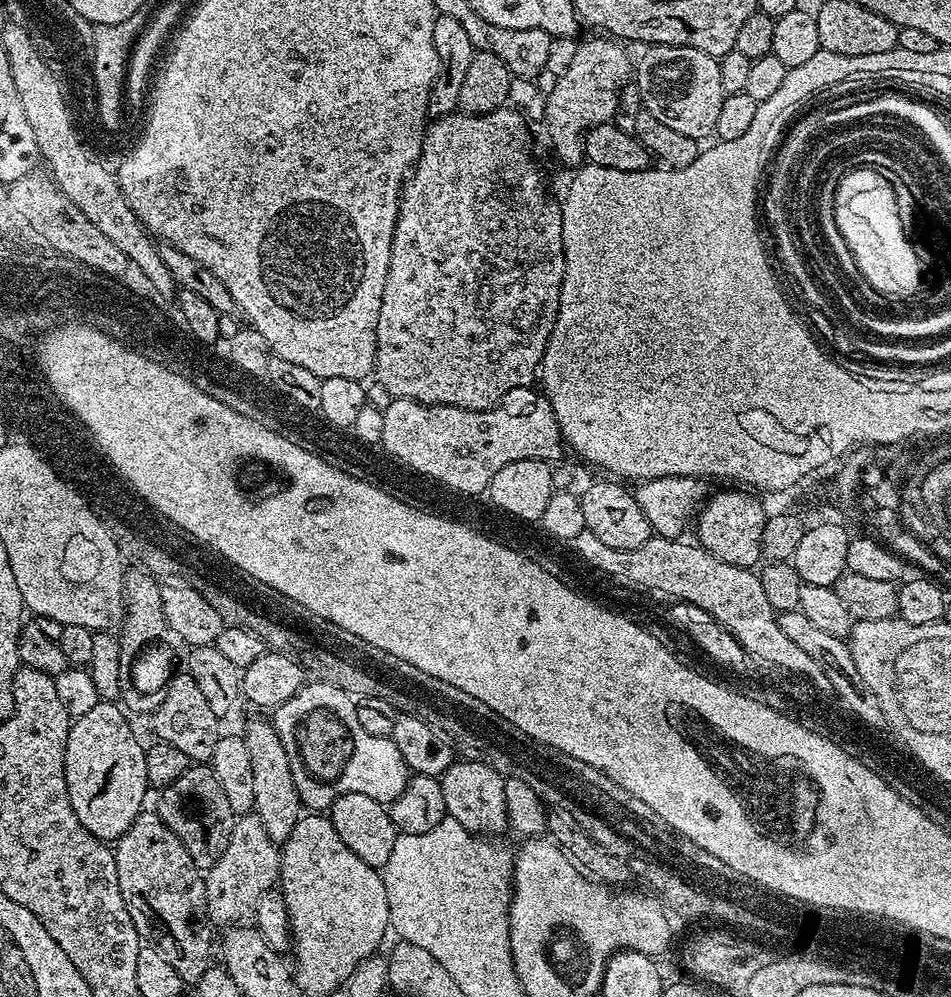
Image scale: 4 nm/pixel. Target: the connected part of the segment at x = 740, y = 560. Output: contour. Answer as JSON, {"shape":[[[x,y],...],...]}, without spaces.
{"shape":[[[748,490],[736,491],[740,492],[713,491],[709,495],[694,521],[695,539],[699,547],[714,554],[714,558],[722,558],[722,562],[730,562],[734,566],[755,569],[762,560],[760,551],[765,522],[763,506],[759,495]]]}

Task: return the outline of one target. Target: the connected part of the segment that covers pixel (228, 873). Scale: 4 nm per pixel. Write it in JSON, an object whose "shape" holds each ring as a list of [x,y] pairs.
{"shape":[[[244,814],[237,819],[234,830],[230,830],[230,842],[226,842],[226,850],[222,850],[222,858],[207,869],[204,878],[208,919],[213,925],[236,926],[255,913],[258,898],[262,898],[266,890],[277,887],[281,851],[281,845],[266,834],[266,826],[262,826],[255,814]]]}

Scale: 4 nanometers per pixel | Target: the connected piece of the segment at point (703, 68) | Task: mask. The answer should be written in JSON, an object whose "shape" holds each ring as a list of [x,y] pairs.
{"shape":[[[653,44],[645,47],[644,52],[634,64],[634,84],[641,92],[643,111],[654,114],[658,122],[670,126],[670,130],[678,134],[686,134],[686,138],[703,141],[703,136],[711,137],[716,131],[718,114],[722,111],[722,102],[725,95],[722,90],[722,74],[720,61],[710,54],[702,54],[702,50],[693,48],[671,48],[665,44]]]}

